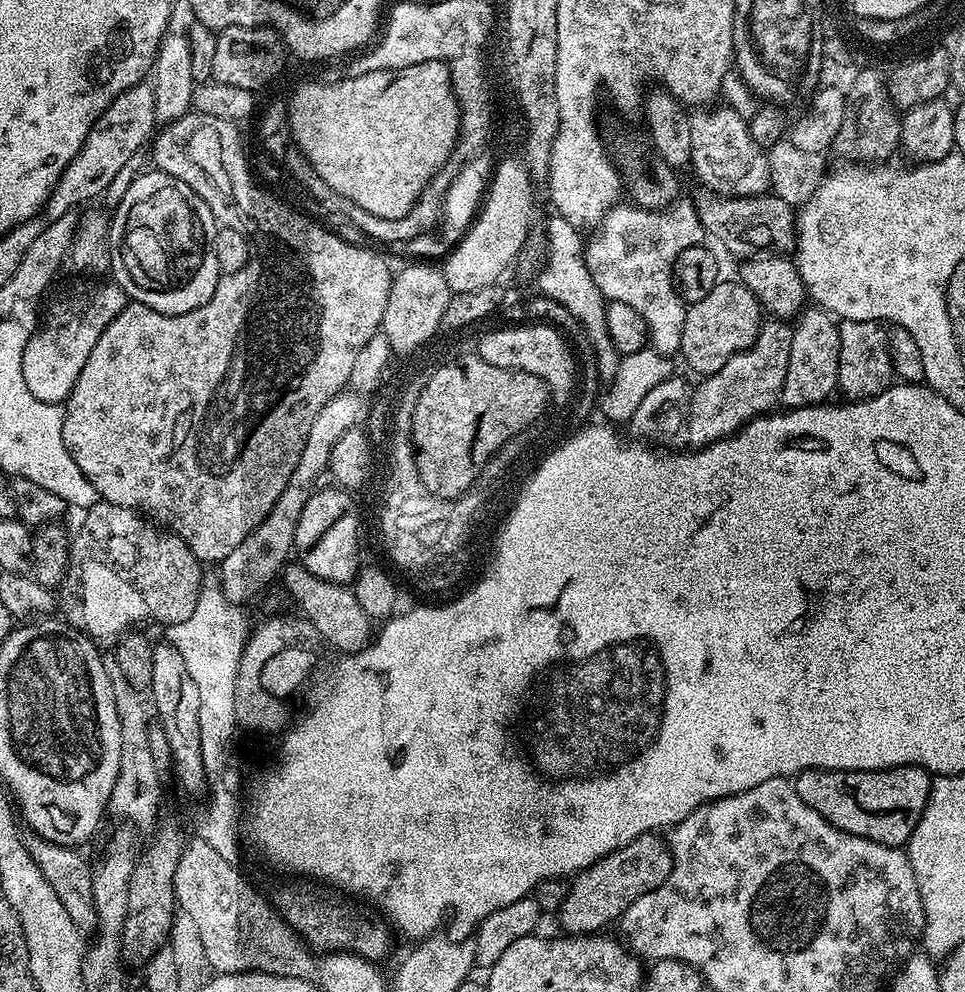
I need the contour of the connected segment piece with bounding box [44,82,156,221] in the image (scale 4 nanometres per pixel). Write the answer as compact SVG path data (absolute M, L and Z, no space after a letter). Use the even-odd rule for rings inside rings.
M141 82L134 87L127 88L122 94L108 104L106 110L95 120L80 147L78 154L69 162L56 180L51 194L44 207L45 217L49 221L64 216L67 212L79 207L94 197L101 197L113 181L115 174L122 170L122 166L137 155L142 144L151 137L156 126L154 114L154 94L151 85Z

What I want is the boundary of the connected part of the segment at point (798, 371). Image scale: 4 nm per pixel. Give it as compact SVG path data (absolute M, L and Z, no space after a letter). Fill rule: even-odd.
M818 306L807 307L797 319L792 331L790 359L783 383L781 405L805 408L806 405L825 403L837 391L838 358L841 354L839 323L831 313Z

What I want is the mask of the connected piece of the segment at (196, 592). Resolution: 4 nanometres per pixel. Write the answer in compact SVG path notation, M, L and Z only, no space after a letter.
M98 502L94 507L87 509L85 516L88 517L85 518L84 525L80 528L80 533L78 533L77 536L75 533L74 539L70 544L68 565L72 567L72 576L66 573L64 575L64 582L58 589L58 608L62 613L63 619L90 637L99 638L99 636L112 636L111 638L116 638L121 634L127 633L133 626L140 626L143 620L157 620L158 623L164 624L163 626L171 626L182 622L186 618L190 618L190 614L194 614L194 606L198 602L202 585L205 583L205 581L203 582L204 572L200 569L203 568L202 561L192 553L190 546L186 546L186 542L182 542L180 536L171 530L165 530L163 527L157 526L151 519L141 515L137 509L123 508L117 504Z

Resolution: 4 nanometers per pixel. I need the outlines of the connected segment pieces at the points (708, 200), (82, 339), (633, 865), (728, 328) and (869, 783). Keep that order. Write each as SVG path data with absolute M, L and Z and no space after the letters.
M701 191L694 203L702 218L702 226L732 256L751 258L771 250L788 254L796 247L797 209L773 194L763 196L722 196L718 192Z
M114 282L107 283L88 291L75 303L64 300L54 303L40 328L29 335L23 351L22 370L26 388L34 398L59 405L67 401L98 338L128 303L120 287Z
M647 832L638 838L634 838L626 846L606 854L598 862L594 862L588 868L581 872L575 873L571 877L568 885L568 897L566 902L561 906L558 919L565 933L573 936L590 936L599 933L608 923L619 921L620 916L629 908L642 894L650 894L650 890L658 890L666 878L670 878L672 869L672 851L668 848L668 841L663 835L656 832Z
M725 279L714 286L706 298L688 304L686 322L682 326L679 355L697 372L697 377L714 375L734 354L749 348L758 338L762 309L750 289L735 279Z
M916 764L889 766L876 772L843 772L817 766L799 773L794 783L798 798L838 830L882 846L904 848L926 810L932 778L933 773Z

